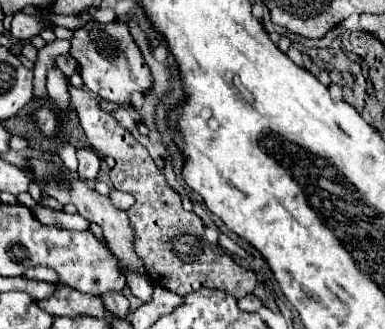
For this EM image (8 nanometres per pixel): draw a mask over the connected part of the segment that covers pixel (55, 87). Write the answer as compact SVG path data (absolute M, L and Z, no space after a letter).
M52 68L48 72L48 80L46 80L46 88L48 88L48 96L52 98L56 110L66 110L68 108L68 86L66 86L66 78L58 68Z

